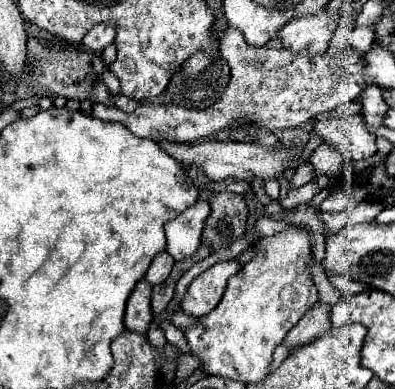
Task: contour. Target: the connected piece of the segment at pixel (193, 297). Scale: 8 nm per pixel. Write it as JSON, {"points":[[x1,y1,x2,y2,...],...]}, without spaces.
{"points":[[225,261,215,263,213,267,203,271,187,287,187,293,181,301,181,311,191,317,203,317,211,313,211,309,221,301,229,277,233,277,239,269,241,265,237,261]]}

